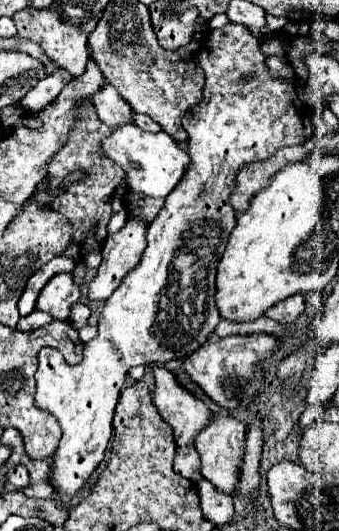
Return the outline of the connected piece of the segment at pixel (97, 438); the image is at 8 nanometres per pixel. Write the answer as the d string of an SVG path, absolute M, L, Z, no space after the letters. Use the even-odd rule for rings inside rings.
M230 22L220 30L212 30L200 48L198 62L206 76L204 98L182 118L188 132L190 166L182 182L172 190L172 194L168 194L166 204L156 216L156 220L150 224L150 234L146 234L148 246L142 254L138 268L132 270L122 280L122 286L104 302L104 308L100 312L98 336L86 344L82 364L68 366L54 348L40 350L40 364L36 372L36 406L56 416L64 430L60 446L52 456L54 466L50 472L50 482L60 494L66 496L78 494L88 476L104 458L104 450L112 436L114 408L126 382L128 370L134 366L164 364L170 360L186 358L204 344L204 340L214 332L216 324L220 322L220 314L214 302L216 266L220 262L220 254L224 252L228 236L236 226L236 214L228 198L236 186L234 178L240 168L248 162L262 162L270 158L278 148L306 142L314 134L312 116L298 100L294 84L286 80L276 80L268 72L264 54L260 52L260 42L248 32L246 26ZM244 74L252 76L248 84L240 80Z

